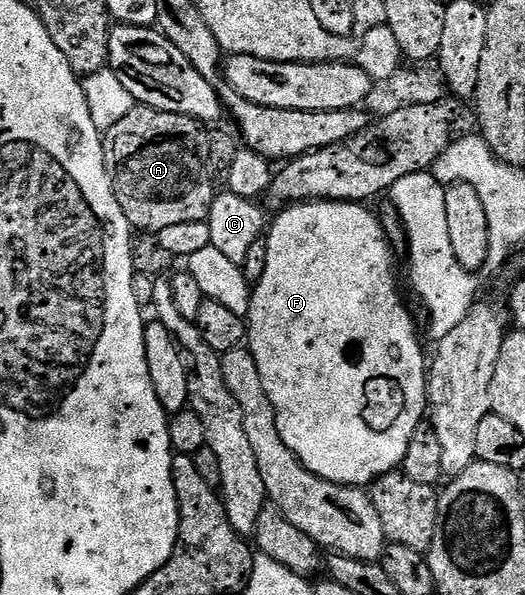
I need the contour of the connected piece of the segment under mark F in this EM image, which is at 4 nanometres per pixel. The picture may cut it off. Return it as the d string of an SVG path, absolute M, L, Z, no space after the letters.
M315 201L295 203L277 212L273 216L265 236L268 249L268 265L264 265L264 277L253 288L250 296L248 314L248 346L256 357L256 369L260 369L260 381L264 381L264 393L272 401L276 417L276 429L292 449L292 453L314 475L324 477L333 483L345 487L361 487L373 484L381 475L401 468L408 453L408 441L416 433L416 425L424 421L428 411L426 385L428 382L428 359L422 356L422 343L418 340L418 331L414 328L414 319L398 292L398 279L394 276L394 255L391 244L387 242L386 231L379 216L369 211L369 206L360 203L334 203Z

